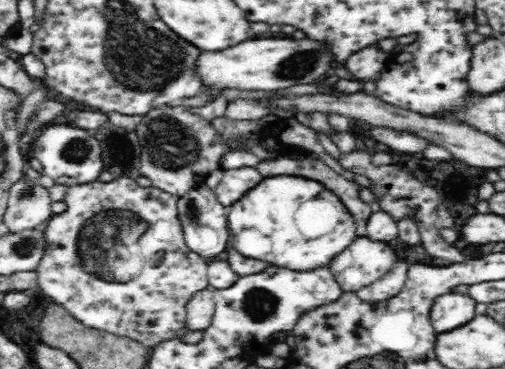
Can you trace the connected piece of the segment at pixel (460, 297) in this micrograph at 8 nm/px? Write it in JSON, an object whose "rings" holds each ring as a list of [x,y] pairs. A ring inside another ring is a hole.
{"rings":[[[443,294],[431,310],[430,322],[433,330],[447,334],[470,324],[477,317],[477,300],[465,294]]]}

